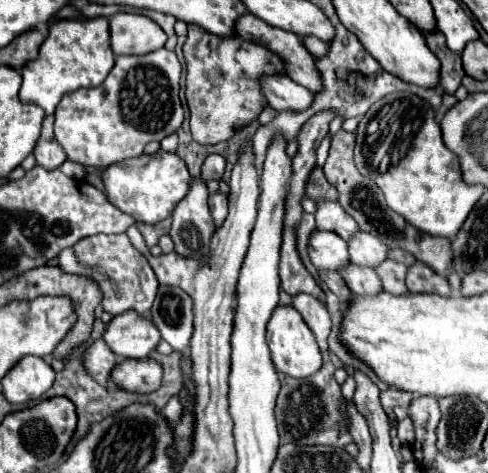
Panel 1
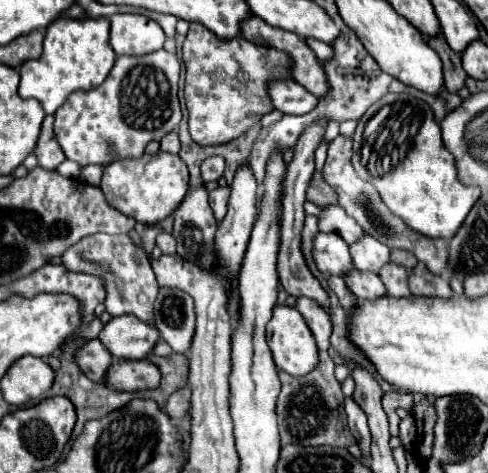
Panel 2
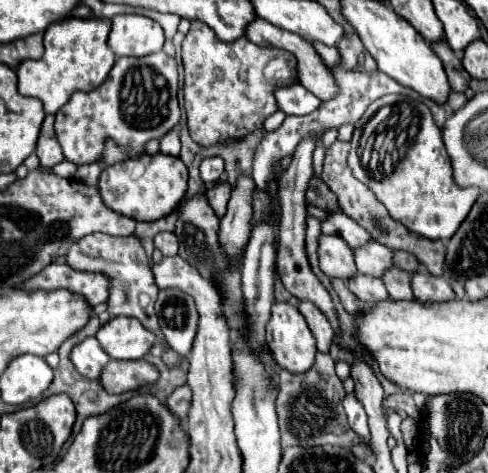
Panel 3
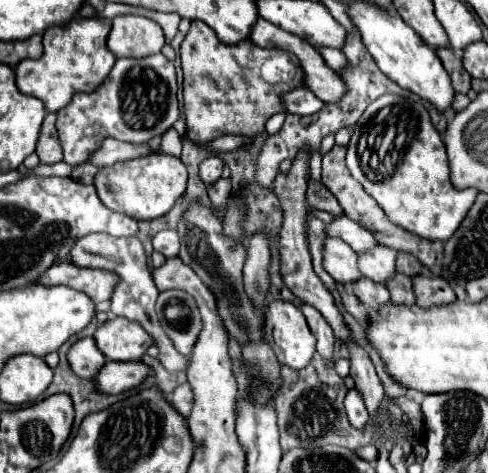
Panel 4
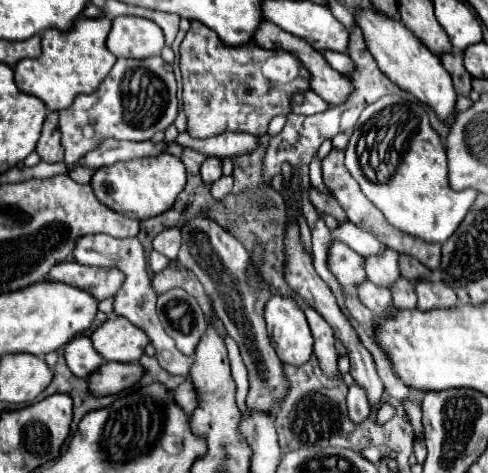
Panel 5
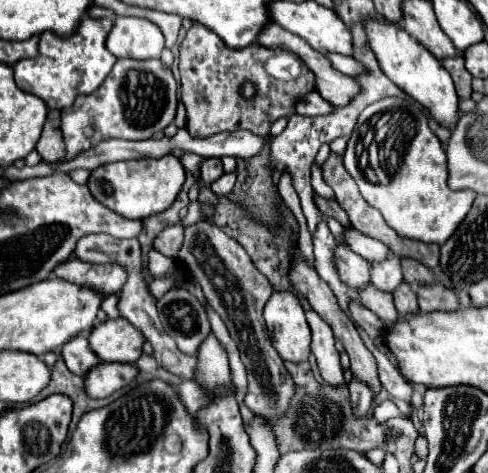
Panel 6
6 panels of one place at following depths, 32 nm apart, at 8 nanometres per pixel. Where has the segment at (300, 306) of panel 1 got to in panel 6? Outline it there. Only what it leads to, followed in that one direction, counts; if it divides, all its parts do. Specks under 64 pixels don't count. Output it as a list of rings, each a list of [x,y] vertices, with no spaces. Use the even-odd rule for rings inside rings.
[[[314,310],[306,312],[306,319],[311,330],[312,354],[316,356],[320,374],[332,386],[344,384],[344,372],[340,368],[340,356],[331,327]]]

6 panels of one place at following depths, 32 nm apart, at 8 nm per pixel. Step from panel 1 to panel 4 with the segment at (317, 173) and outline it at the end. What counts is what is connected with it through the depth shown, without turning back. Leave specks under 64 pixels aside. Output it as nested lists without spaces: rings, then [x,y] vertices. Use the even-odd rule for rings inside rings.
[[[314,180],[308,182],[306,202],[308,202],[312,208],[320,208],[320,210],[330,212],[332,216],[340,216],[340,214],[342,214],[342,208],[340,208],[336,196],[334,196],[322,182],[314,182]]]

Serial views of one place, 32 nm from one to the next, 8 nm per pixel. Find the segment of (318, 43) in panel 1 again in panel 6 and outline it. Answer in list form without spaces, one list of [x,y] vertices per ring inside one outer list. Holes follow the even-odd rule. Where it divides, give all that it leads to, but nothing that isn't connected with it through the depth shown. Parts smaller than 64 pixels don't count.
[[[326,54],[326,56],[328,56],[328,60],[332,62],[334,68],[338,68],[340,72],[344,72],[348,76],[356,76],[362,70],[360,62],[356,66],[356,60],[352,56],[342,56],[342,54]]]

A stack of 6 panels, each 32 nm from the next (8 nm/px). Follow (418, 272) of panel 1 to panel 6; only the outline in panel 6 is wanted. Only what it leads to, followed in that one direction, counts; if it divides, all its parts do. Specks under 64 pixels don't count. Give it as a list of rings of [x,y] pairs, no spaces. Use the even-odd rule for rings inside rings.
[[[440,282],[418,286],[418,306],[420,306],[420,312],[434,312],[434,310],[452,312],[460,308],[454,290],[442,286]]]

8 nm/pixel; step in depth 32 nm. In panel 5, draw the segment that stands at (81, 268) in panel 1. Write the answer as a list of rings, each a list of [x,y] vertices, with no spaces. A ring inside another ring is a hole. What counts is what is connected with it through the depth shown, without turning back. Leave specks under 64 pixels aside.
[[[108,234],[82,236],[76,242],[76,248],[72,250],[72,256],[78,264],[118,268],[124,274],[124,284],[114,294],[114,314],[128,318],[132,324],[140,326],[148,334],[148,338],[152,340],[152,344],[158,352],[156,358],[158,358],[158,362],[164,370],[168,370],[170,374],[188,376],[190,366],[192,366],[192,358],[178,352],[176,346],[174,346],[174,340],[162,330],[162,324],[160,324],[158,314],[156,314],[156,292],[152,288],[152,280],[150,280],[150,274],[148,274],[146,256],[144,256],[144,248],[142,248],[140,240],[138,238],[112,238]]]

